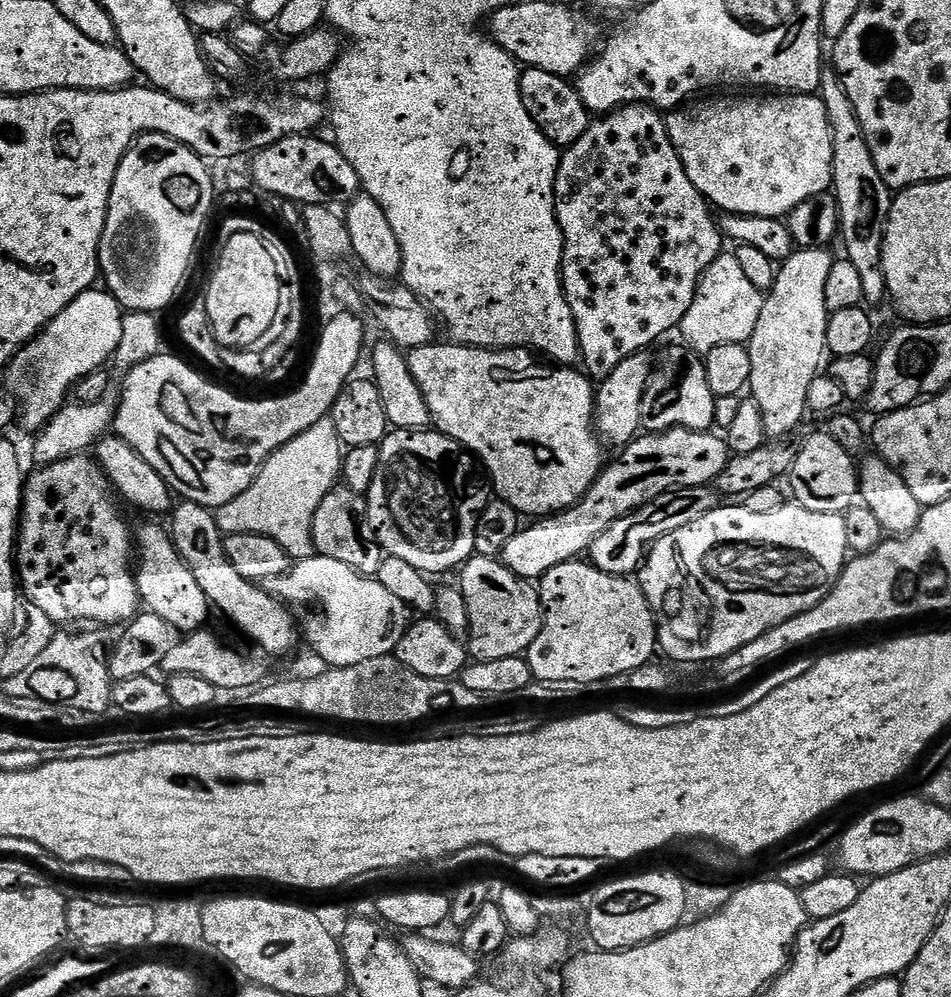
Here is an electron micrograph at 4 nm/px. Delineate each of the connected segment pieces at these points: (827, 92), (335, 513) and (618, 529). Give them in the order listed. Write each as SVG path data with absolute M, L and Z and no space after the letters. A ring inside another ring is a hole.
M828 70L821 75L820 88L826 106L826 118L830 118L832 131L834 146L832 188L840 211L842 244L844 240L843 255L850 262L854 262L854 267L858 269L858 275L862 278L864 304L868 306L880 304L888 296L884 277L884 227L888 224L894 192L886 186L882 174L878 174L878 166L874 166L874 158L870 154L866 134L854 110L854 102L850 102L835 71Z
M343 486L332 488L318 502L318 510L314 510L312 523L312 547L319 555L334 558L338 562L346 562L359 576L375 577L384 560L382 545L368 527L368 501L361 493Z
M712 486L676 488L673 492L662 494L657 500L652 500L626 518L614 522L606 534L600 535L590 549L591 563L603 572L631 577L643 565L653 542L674 530L682 530L682 526L690 526L690 522L702 518L702 514L710 514L710 510L721 507L721 504L722 497Z

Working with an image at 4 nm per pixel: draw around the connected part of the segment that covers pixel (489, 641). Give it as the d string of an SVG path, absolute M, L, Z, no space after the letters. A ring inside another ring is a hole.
M473 555L471 560L464 561L458 572L460 575L458 587L466 598L468 611L466 647L477 661L524 656L528 647L534 642L534 638L538 638L540 628L544 625L544 613L540 607L537 585L515 576L499 559L491 560L488 556L480 555Z

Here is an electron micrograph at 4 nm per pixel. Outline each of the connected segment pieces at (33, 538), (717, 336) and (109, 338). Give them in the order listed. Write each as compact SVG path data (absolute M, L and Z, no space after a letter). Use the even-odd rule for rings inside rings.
M88 454L68 456L65 460L59 460L53 464L45 464L37 467L35 470L37 472L33 476L29 475L24 485L24 498L20 509L18 535L14 549L18 584L26 597L27 603L31 607L42 610L42 614L46 614L60 626L75 625L72 624L75 620L93 620L91 623L96 626L120 626L125 622L131 621L142 608L140 591L136 585L136 577L134 575L134 532L128 529L128 520L120 513L122 504L112 485L108 483L107 474L100 469L95 459Z
M721 254L704 271L694 302L690 302L690 310L686 310L680 323L679 335L684 335L682 340L687 347L701 354L714 350L714 346L747 345L754 326L758 326L758 314L762 314L763 305L764 296L747 280L736 255Z
M89 290L84 292L58 318L51 320L45 328L42 328L37 336L32 337L24 347L16 351L6 369L8 375L7 391L18 409L18 420L26 427L39 430L52 421L54 416L64 407L70 393L80 383L86 374L105 367L115 357L118 350L118 342L122 342L122 322L126 315L125 309L113 298L107 290Z

